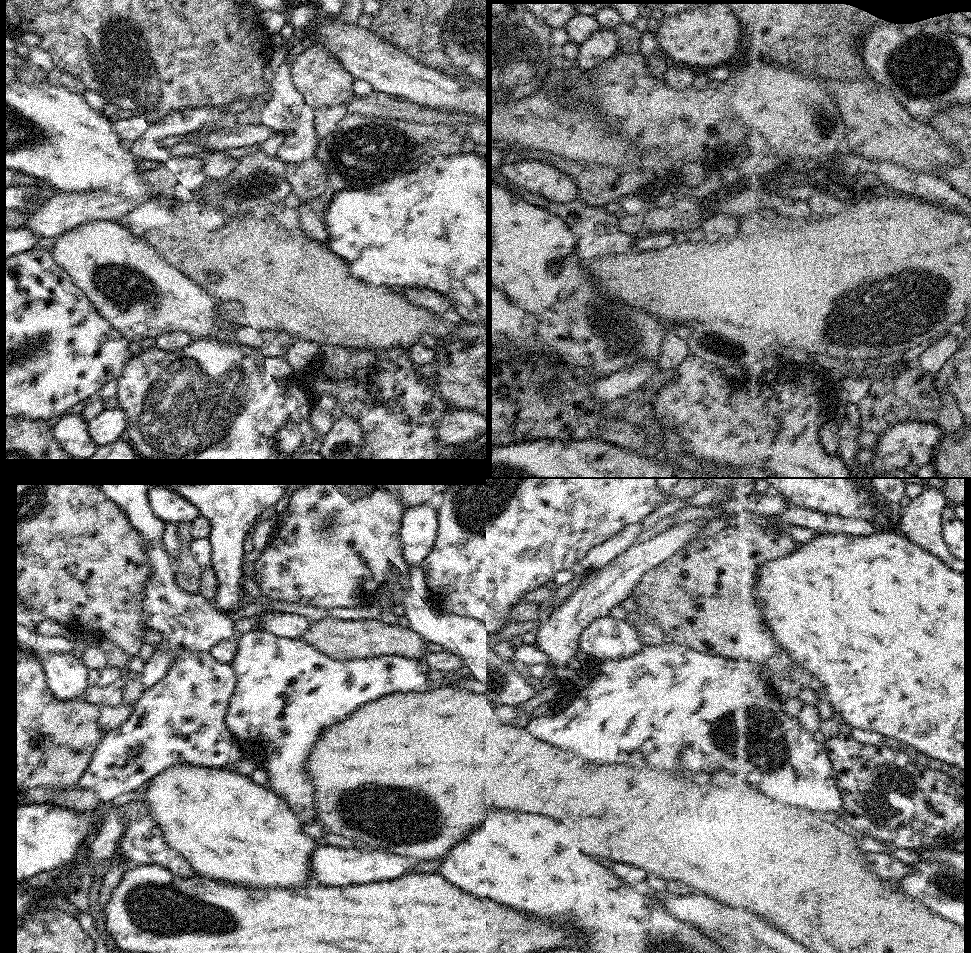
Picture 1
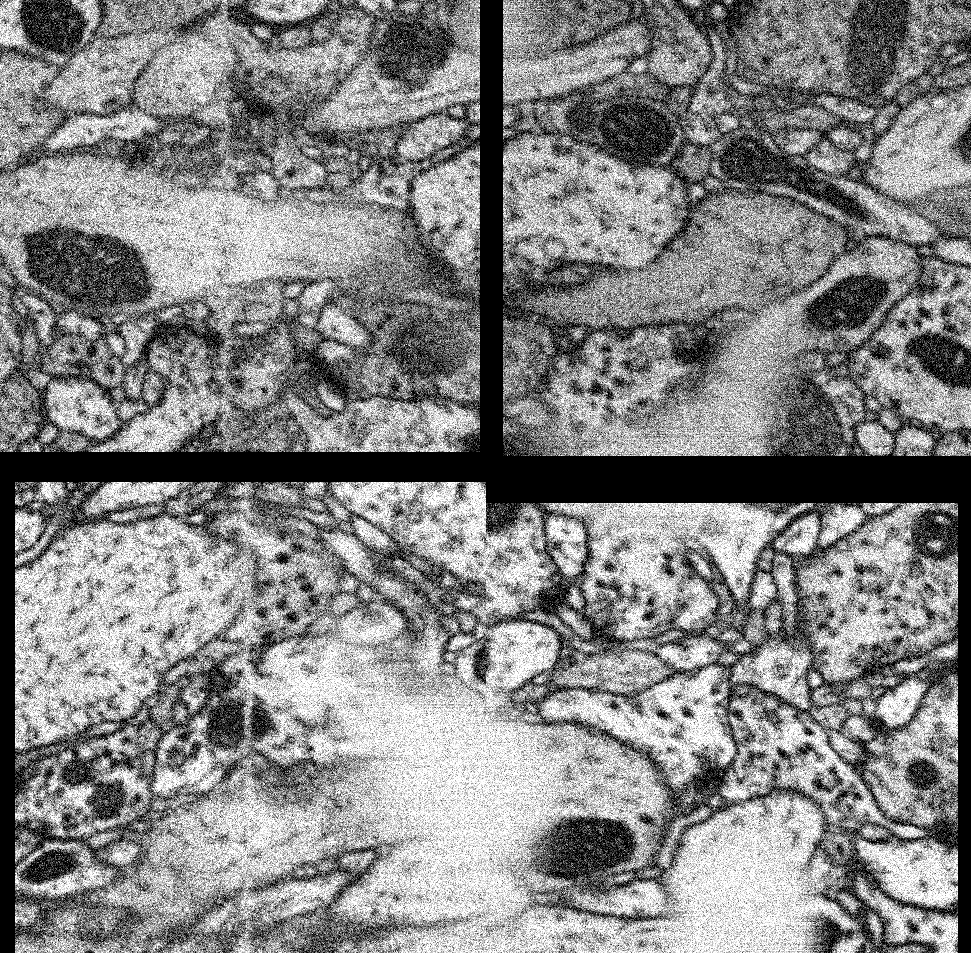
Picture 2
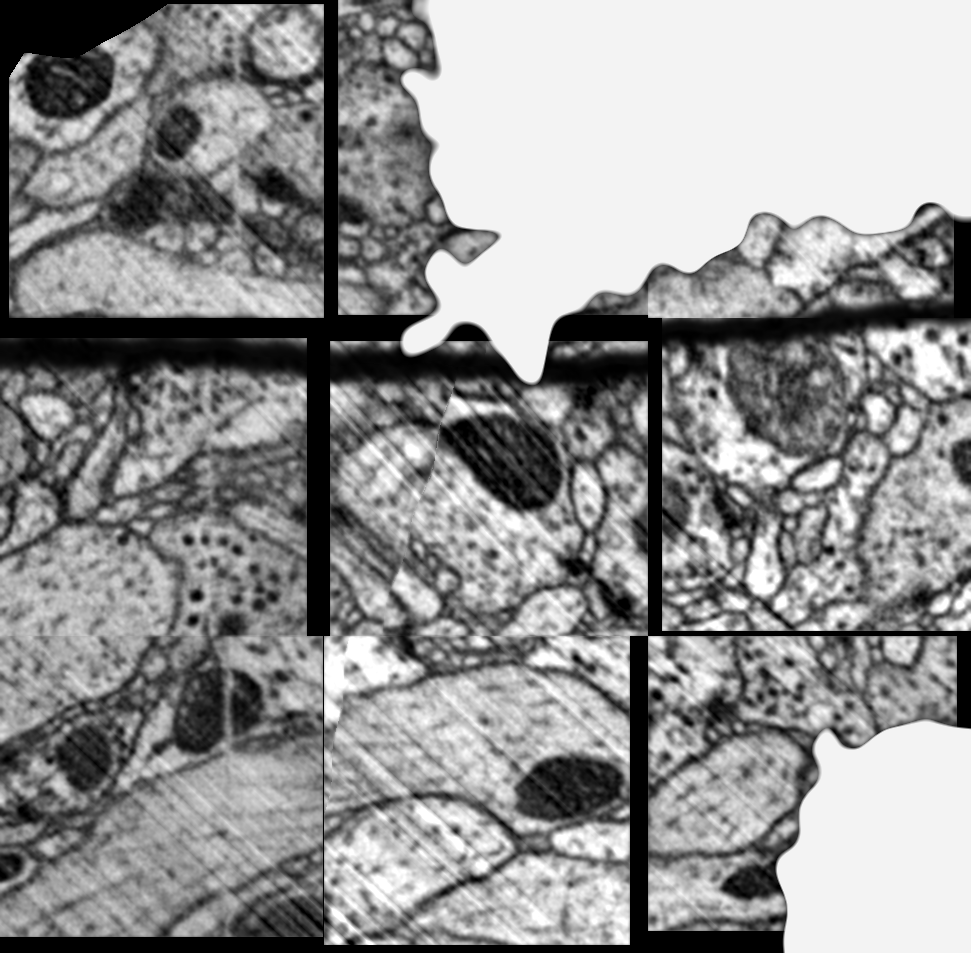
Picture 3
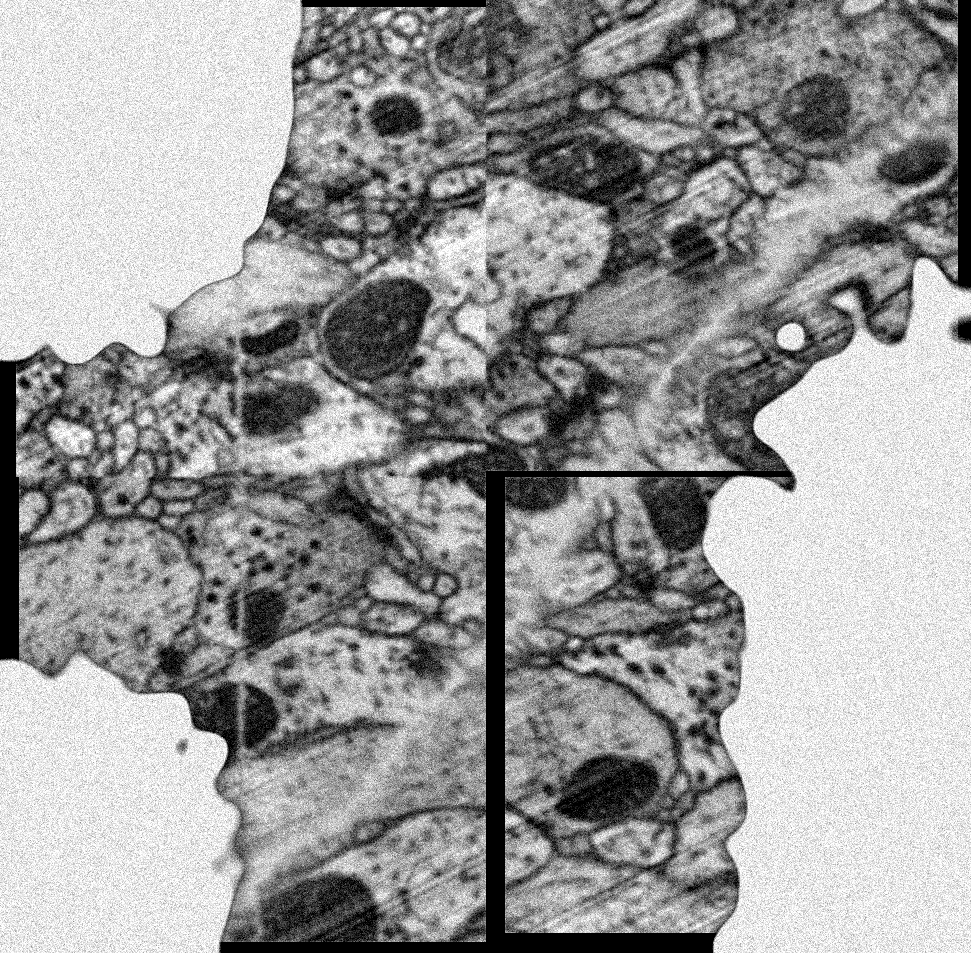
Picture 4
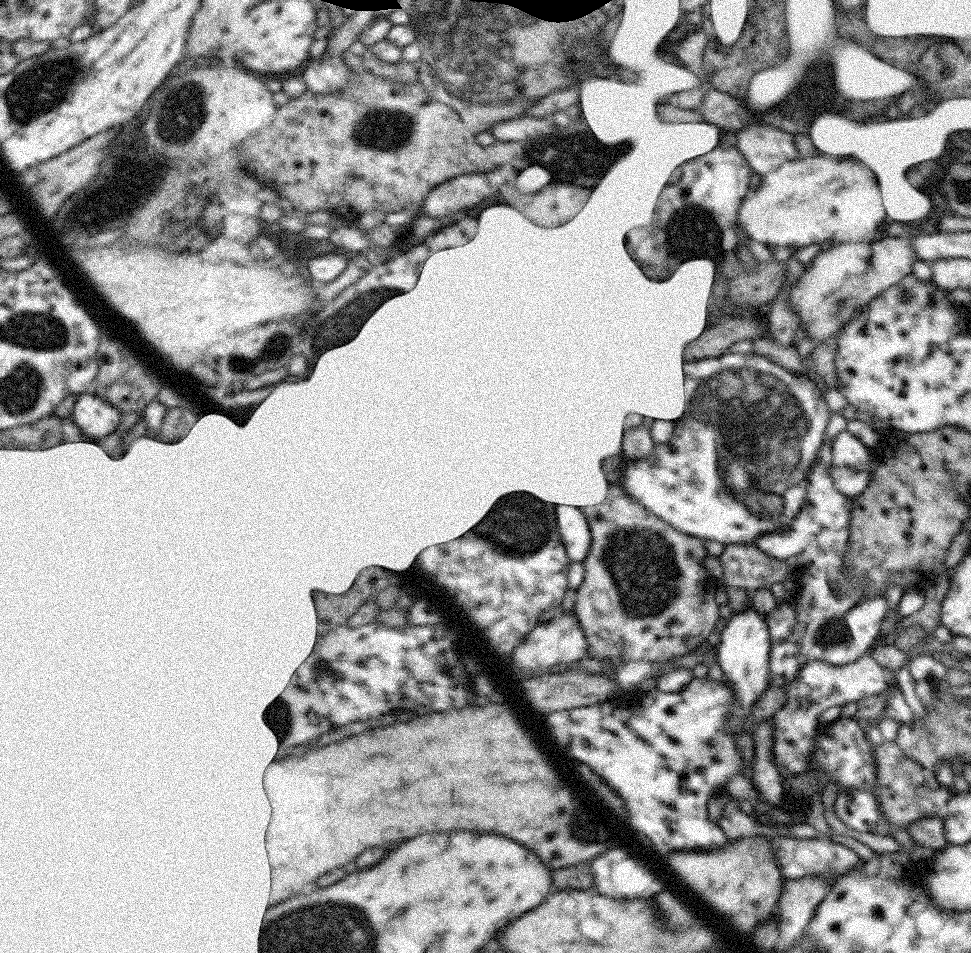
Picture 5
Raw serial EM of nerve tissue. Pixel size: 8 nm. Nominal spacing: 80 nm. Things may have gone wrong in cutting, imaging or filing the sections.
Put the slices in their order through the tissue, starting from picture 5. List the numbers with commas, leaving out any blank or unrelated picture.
5, 4, 3, 1, 2

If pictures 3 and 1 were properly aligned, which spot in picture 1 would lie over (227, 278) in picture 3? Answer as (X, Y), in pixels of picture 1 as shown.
(765, 241)

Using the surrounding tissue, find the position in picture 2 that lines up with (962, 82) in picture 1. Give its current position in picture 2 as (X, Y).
(17, 38)

